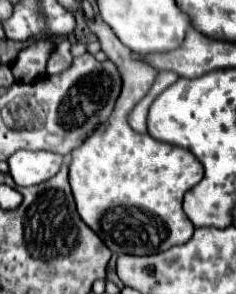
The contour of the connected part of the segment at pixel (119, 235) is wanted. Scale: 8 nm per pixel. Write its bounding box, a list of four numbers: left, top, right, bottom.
[69,17,203,255]

